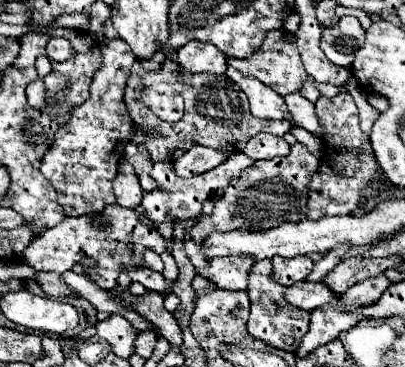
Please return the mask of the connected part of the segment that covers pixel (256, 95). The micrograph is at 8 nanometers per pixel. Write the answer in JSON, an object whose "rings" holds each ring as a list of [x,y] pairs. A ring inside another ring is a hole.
{"rings":[[[228,67],[226,75],[248,97],[250,111],[252,111],[254,117],[258,117],[258,119],[286,119],[286,121],[292,121],[292,115],[290,115],[286,103],[284,103],[284,97],[276,95],[276,91],[272,91],[270,87],[264,87],[264,83],[260,83],[254,77],[244,77],[238,71],[232,71],[232,67]]]}

